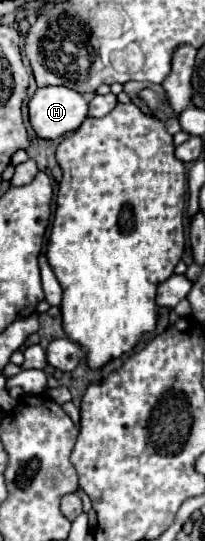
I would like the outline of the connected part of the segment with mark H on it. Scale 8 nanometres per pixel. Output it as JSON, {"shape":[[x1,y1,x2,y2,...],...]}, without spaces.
{"shape":[[65,86,37,88,29,100,29,122,35,134,45,140,55,140,77,130,85,118,85,98]]}

